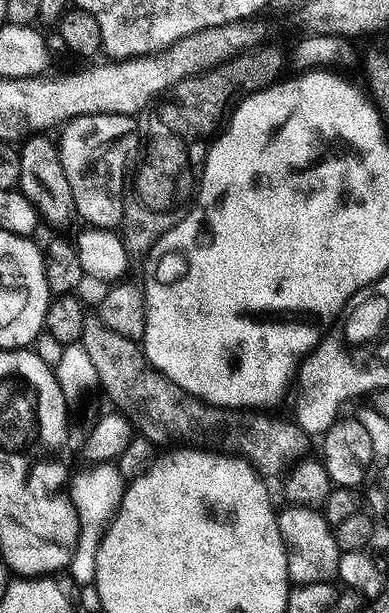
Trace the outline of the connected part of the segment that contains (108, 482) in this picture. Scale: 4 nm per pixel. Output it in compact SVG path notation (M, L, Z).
M98 461L84 466L67 481L67 492L79 519L79 539L75 551L69 560L67 576L77 585L93 585L95 579L95 555L99 551L99 543L109 530L113 516L117 514L119 503L125 494L127 477L124 477L117 465L112 461Z

